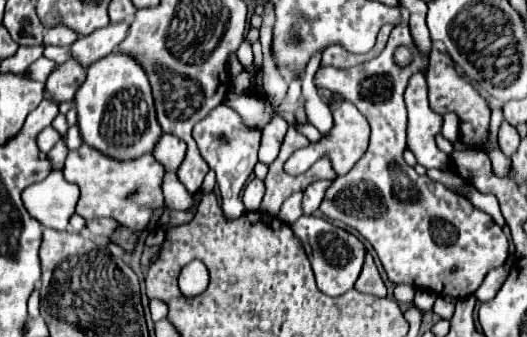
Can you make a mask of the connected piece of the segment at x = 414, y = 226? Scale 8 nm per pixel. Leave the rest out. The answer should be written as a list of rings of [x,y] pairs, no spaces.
[[[399,24],[393,28],[385,50],[375,60],[353,66],[353,68],[321,66],[315,74],[313,82],[317,88],[325,88],[331,94],[341,96],[343,100],[353,102],[371,124],[371,140],[369,140],[367,152],[359,158],[359,162],[345,176],[335,178],[335,182],[327,190],[325,202],[321,202],[319,210],[327,218],[339,220],[339,222],[355,228],[359,234],[363,234],[371,242],[371,246],[375,248],[391,282],[395,282],[395,284],[405,282],[417,290],[429,290],[437,296],[449,296],[455,300],[467,298],[467,296],[475,294],[477,286],[481,286],[481,282],[489,270],[505,264],[505,260],[509,256],[509,252],[507,252],[509,242],[507,242],[503,230],[499,228],[499,224],[495,224],[495,220],[489,214],[477,210],[467,198],[457,196],[455,192],[445,188],[441,182],[417,184],[419,174],[403,160],[405,126],[407,126],[407,108],[403,102],[403,92],[405,92],[409,78],[413,74],[427,70],[429,58],[425,58],[425,54],[419,54],[419,50],[415,50],[413,64],[407,68],[399,68],[399,66],[395,66],[391,56],[393,56],[393,50],[401,44],[415,48],[407,24]]]

